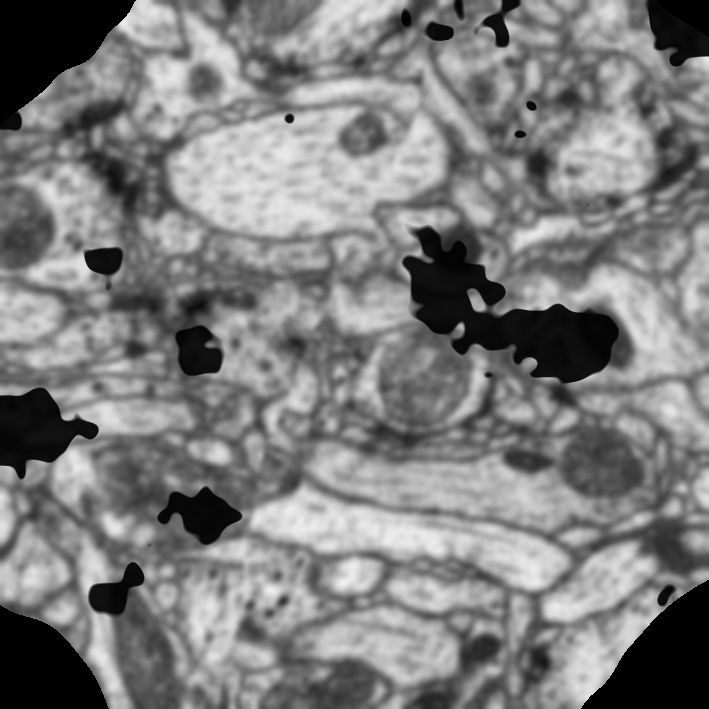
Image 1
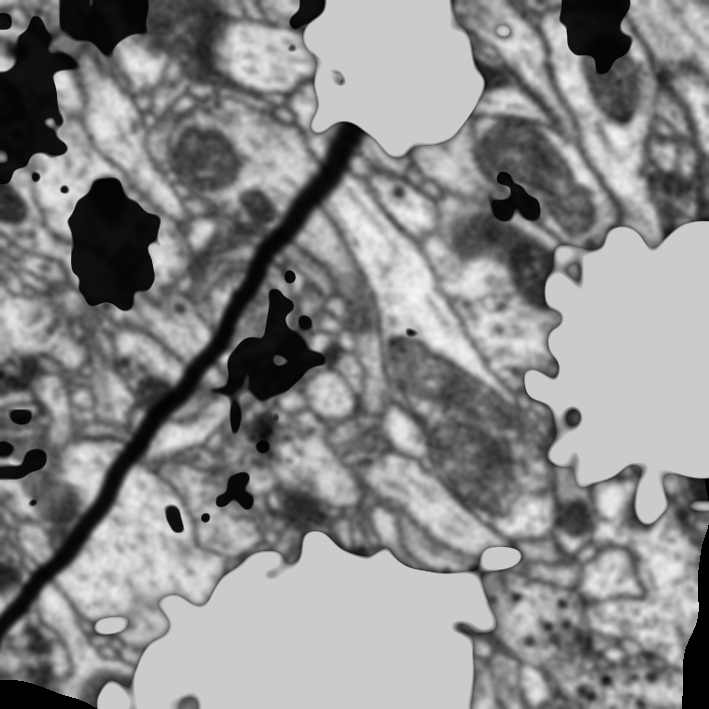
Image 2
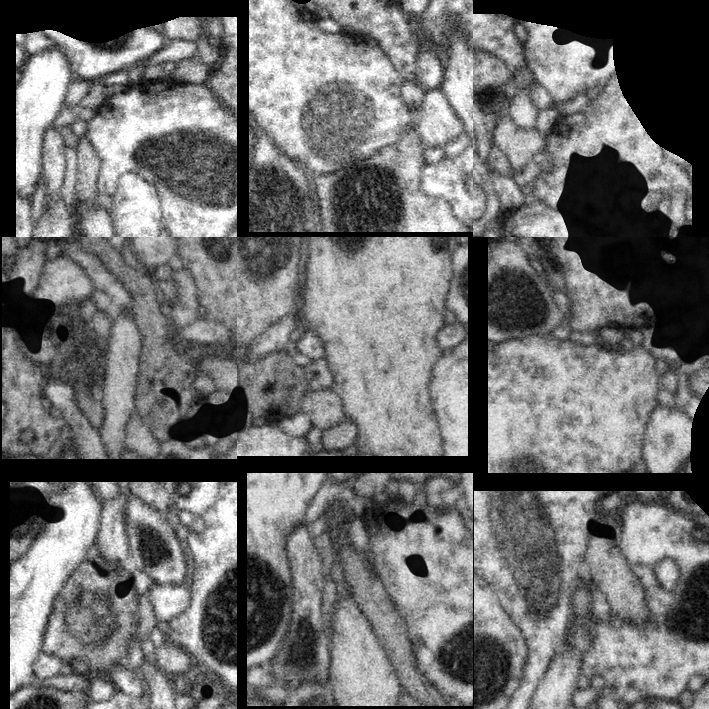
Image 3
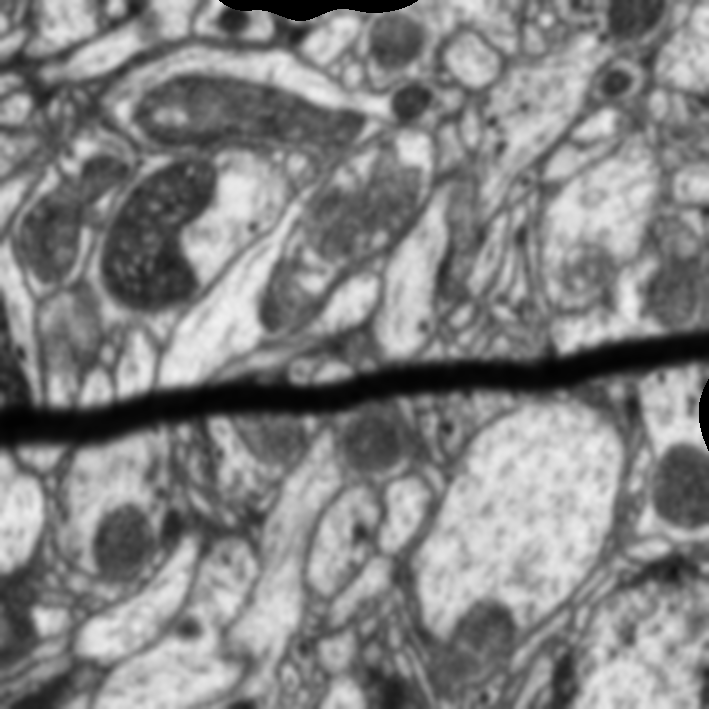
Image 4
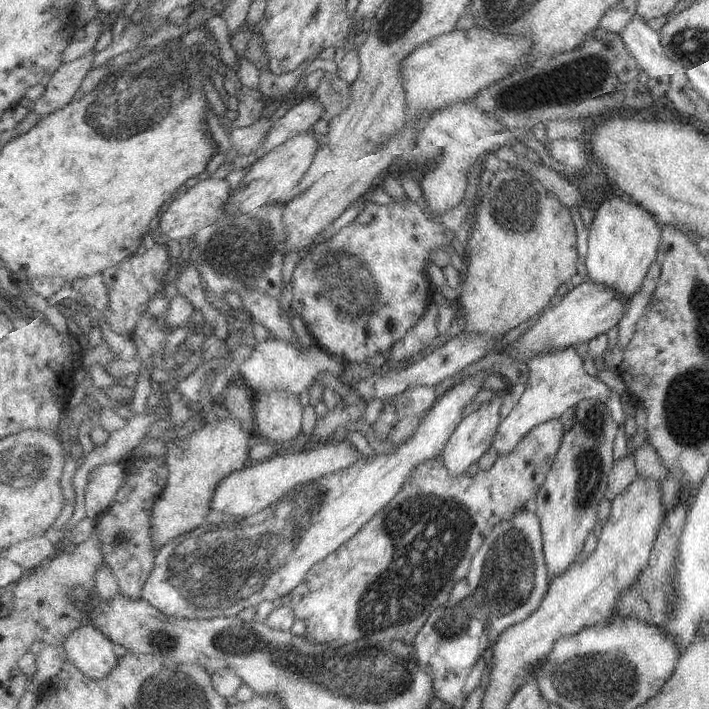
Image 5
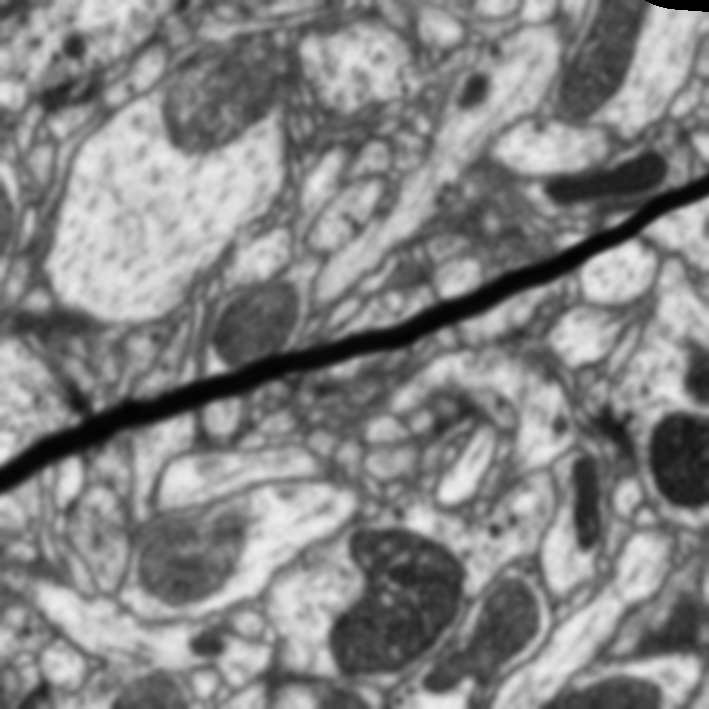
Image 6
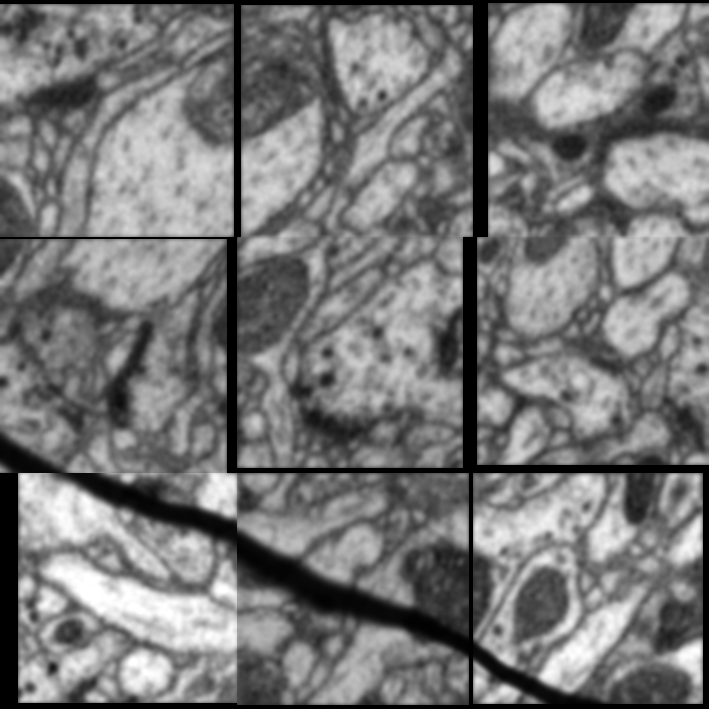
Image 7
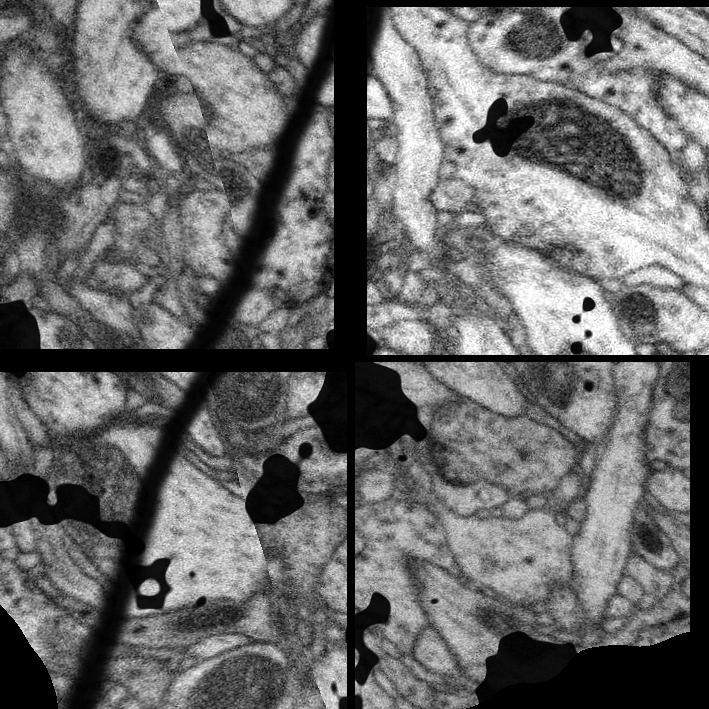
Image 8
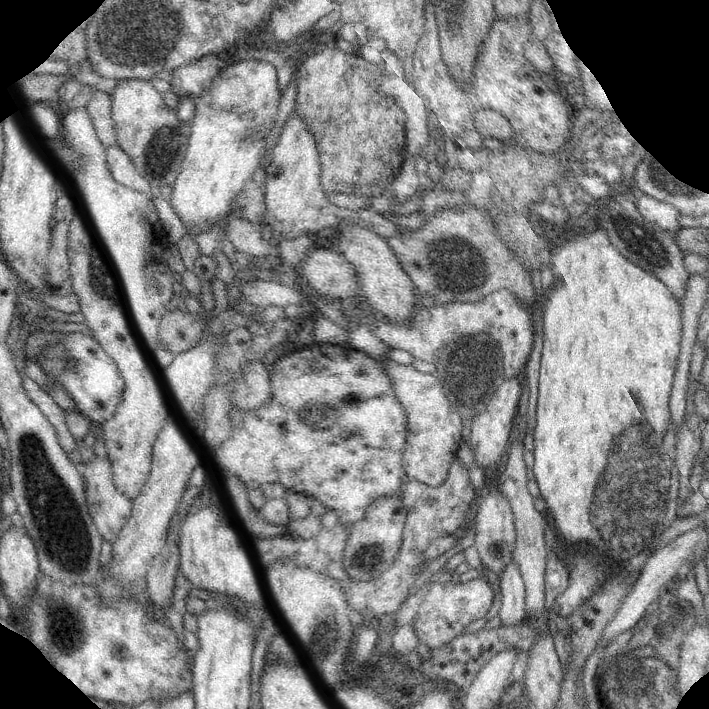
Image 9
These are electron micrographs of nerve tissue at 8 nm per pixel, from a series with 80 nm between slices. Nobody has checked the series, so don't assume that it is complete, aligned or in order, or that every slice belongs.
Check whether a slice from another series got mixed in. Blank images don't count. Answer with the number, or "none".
3

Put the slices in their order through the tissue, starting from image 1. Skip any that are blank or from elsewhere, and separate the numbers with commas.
1, 2, 4, 5, 6, 7, 8, 9

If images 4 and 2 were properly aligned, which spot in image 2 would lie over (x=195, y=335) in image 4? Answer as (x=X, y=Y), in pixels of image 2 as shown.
(x=406, y=268)

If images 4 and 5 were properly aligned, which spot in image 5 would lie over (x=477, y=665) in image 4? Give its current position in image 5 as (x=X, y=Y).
(x=128, y=89)

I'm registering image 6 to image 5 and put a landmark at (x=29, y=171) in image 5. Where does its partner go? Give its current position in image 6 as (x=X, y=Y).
(x=97, y=184)

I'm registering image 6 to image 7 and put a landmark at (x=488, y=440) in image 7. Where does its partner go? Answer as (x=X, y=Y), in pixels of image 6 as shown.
(x=447, y=440)

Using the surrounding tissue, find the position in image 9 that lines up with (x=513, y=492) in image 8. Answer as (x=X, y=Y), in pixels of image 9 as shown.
(x=363, y=70)

